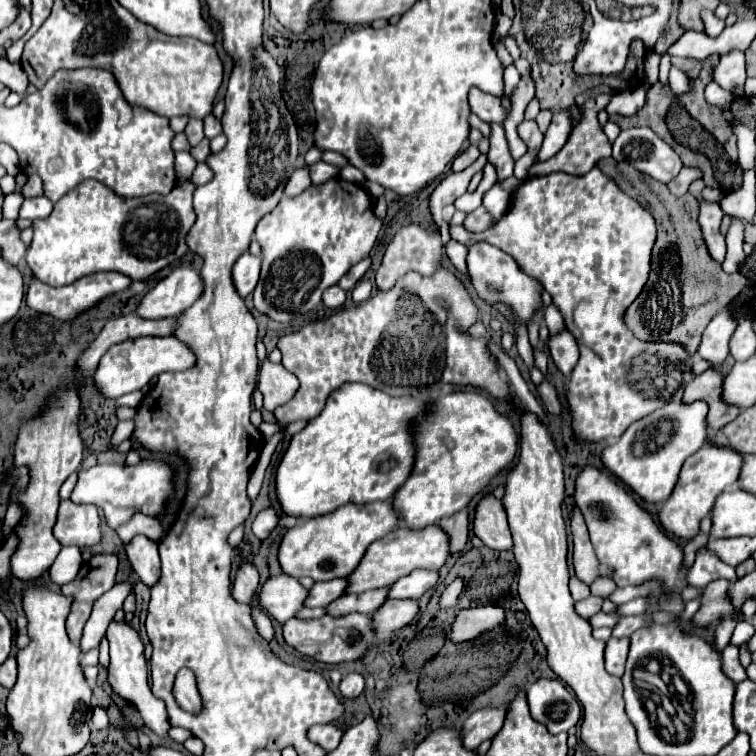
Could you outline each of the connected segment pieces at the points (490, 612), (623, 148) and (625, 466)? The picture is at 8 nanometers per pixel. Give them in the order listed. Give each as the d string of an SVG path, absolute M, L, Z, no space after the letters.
M486 604L486 606L462 608L460 612L456 612L454 622L446 632L446 638L450 642L468 642L476 640L484 632L500 628L506 628L506 614L502 606Z
M650 128L622 130L612 144L612 158L616 162L628 162L636 170L664 184L668 184L682 168L678 154Z
M672 402L654 410L652 414L640 418L618 438L618 442L602 450L602 464L610 470L620 482L624 482L634 494L638 494L648 504L660 504L666 500L678 480L682 462L704 446L706 438L706 412L704 402L682 404Z

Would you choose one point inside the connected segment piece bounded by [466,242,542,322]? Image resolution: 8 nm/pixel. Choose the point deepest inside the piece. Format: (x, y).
(496, 276)

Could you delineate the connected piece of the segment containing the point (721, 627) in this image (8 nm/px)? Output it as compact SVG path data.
M724 618L724 620L716 626L716 632L714 632L714 648L716 648L718 652L724 650L724 646L728 646L734 626L736 626L736 622L732 622L732 620L728 620L728 618Z

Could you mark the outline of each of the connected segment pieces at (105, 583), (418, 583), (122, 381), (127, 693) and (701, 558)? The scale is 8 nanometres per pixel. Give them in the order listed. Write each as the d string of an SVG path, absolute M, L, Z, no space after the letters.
M96 554L82 564L76 580L62 586L62 594L74 598L66 618L66 630L74 644L82 638L82 628L92 612L94 600L104 594L104 588L114 586L116 566L118 558L114 554Z
M414 570L412 574L396 580L390 588L388 588L388 600L396 598L420 598L426 590L430 590L432 586L436 586L438 582L438 572L428 572L428 570Z
M144 336L134 340L124 340L116 346L110 346L110 350L102 356L98 370L94 374L94 386L104 394L104 398L120 398L128 392L142 390L152 376L158 376L162 372L178 372L186 370L194 364L194 354L176 338L156 338L156 336Z
M110 622L108 626L108 642L110 642L110 664L108 664L108 684L112 686L112 692L126 698L128 702L132 702L132 706L136 706L136 710L140 712L146 728L150 728L154 734L158 734L160 738L168 738L168 730L172 728L166 716L166 706L162 700L158 700L148 686L148 664L144 658L144 644L138 638L136 630L126 624L126 622Z
M702 548L702 550L696 554L694 566L692 566L690 572L686 574L688 584L694 586L694 588L704 588L708 582L718 580L718 578L724 578L724 580L728 580L730 584L734 584L734 582L738 580L732 566L726 566L726 564L720 562L712 552L708 552L706 548Z

